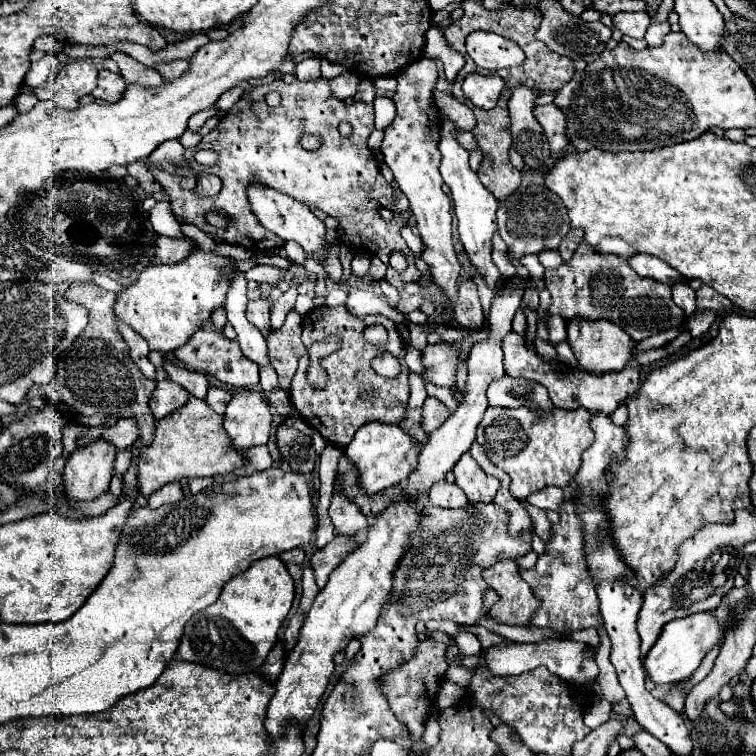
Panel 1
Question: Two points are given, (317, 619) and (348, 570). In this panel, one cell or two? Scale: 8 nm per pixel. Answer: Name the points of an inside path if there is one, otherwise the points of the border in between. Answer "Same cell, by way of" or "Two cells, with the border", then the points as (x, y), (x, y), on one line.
Same cell, by way of (336, 595)

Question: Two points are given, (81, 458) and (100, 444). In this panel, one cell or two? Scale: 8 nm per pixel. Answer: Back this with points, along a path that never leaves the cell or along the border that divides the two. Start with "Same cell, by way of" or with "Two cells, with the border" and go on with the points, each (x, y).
Same cell, by way of (93, 460)

